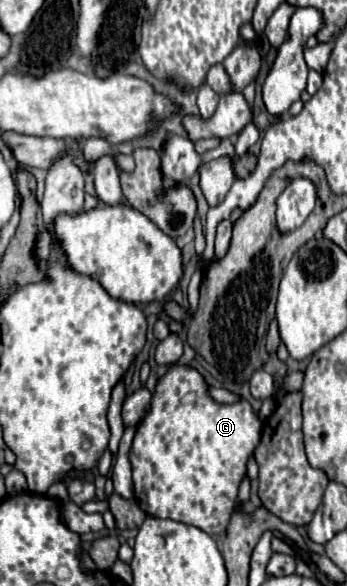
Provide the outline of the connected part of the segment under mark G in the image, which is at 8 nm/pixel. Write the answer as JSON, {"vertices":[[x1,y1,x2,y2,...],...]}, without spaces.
{"vertices":[[170,364,168,372,156,384,150,408,138,422,130,446,136,502,150,516,192,524,202,528,210,536,224,534,234,512,240,480,246,474,248,456,258,446,260,436,262,422,246,400,240,400,236,404,220,404,208,396,208,384,198,370,194,370,192,366]]}

